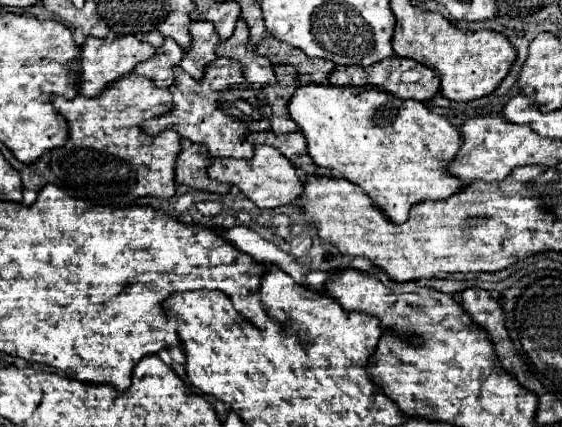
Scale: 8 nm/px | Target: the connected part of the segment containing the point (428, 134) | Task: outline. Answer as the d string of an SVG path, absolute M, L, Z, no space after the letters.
M303 84L297 86L289 100L289 116L299 126L307 140L307 154L317 166L329 168L333 176L345 178L363 188L381 212L393 222L405 222L409 208L423 200L443 200L463 188L461 180L447 176L445 166L459 150L459 130L443 116L429 110L419 100L401 100L391 92L379 88L341 88L331 84Z

